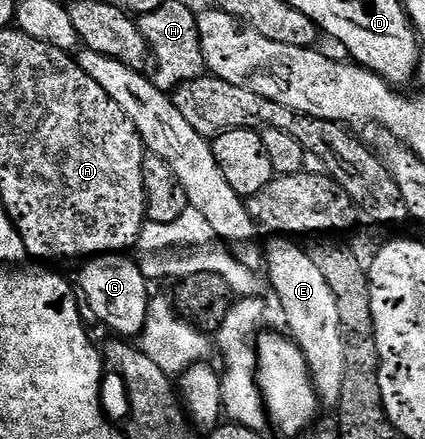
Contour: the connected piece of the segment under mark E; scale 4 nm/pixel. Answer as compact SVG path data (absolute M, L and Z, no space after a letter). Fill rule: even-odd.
M284 236L273 237L269 246L266 246L266 278L271 291L278 296L278 302L284 312L289 335L306 356L308 370L312 374L312 380L316 386L321 403L325 406L337 407L342 394L342 383L345 379L345 356L348 353L346 340L341 326L338 302L326 277L312 260L309 251L292 243L291 239Z

